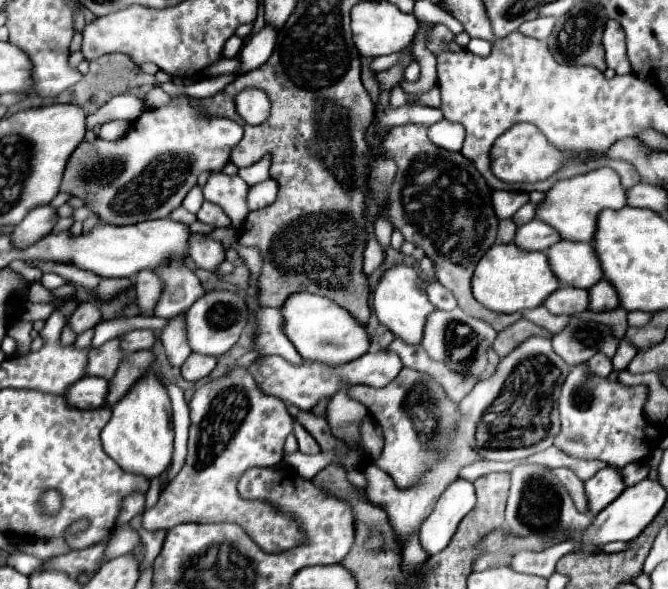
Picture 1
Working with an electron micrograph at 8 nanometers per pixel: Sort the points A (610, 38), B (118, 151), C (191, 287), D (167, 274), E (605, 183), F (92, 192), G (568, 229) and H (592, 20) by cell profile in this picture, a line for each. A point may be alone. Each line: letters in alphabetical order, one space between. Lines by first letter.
A
B F
C D
E G
H

